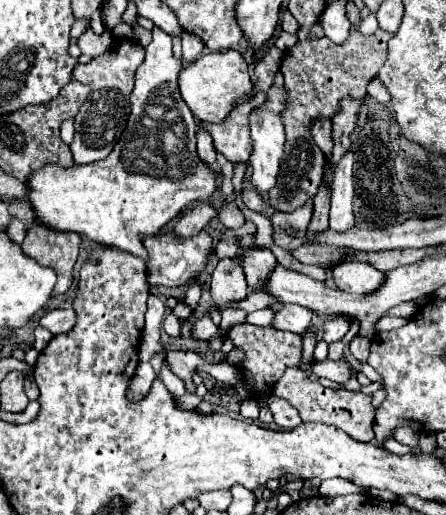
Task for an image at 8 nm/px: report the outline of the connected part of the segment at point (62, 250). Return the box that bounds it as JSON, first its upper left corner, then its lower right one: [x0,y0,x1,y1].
[22,222,80,296]

